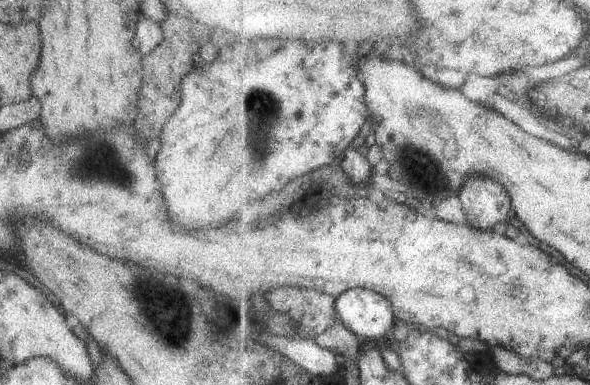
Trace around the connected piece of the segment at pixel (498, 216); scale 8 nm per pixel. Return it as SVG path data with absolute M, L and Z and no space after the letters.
M475 173L466 178L459 193L465 212L469 216L469 224L484 231L496 226L498 222L507 222L513 212L513 201L508 189L495 179L482 173Z

